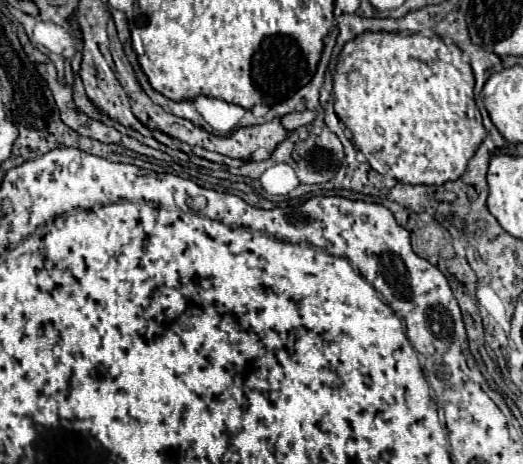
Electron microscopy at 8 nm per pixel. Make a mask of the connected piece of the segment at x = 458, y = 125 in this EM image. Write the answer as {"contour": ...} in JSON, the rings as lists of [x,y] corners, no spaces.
{"contour":[[[363,33],[357,39],[345,43],[341,61],[337,65],[335,77],[333,77],[333,99],[335,99],[335,113],[345,123],[345,127],[351,131],[353,143],[359,147],[359,151],[367,157],[367,163],[377,171],[391,175],[393,179],[409,185],[443,185],[445,181],[459,179],[465,169],[467,161],[473,157],[481,141],[485,139],[485,129],[481,123],[481,113],[473,101],[475,77],[471,71],[471,65],[463,59],[463,53],[457,45],[445,43],[441,37],[423,37],[423,35],[399,35],[399,33]]]}

